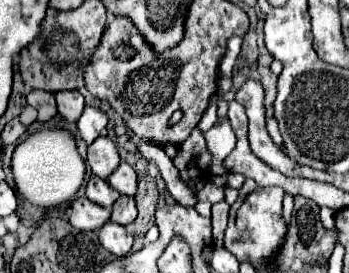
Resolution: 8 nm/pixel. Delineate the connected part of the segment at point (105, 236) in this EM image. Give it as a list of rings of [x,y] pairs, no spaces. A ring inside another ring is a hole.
[[[107,220],[99,230],[99,240],[101,246],[115,256],[127,256],[127,252],[133,246],[133,234],[125,226],[119,226],[111,220]]]

